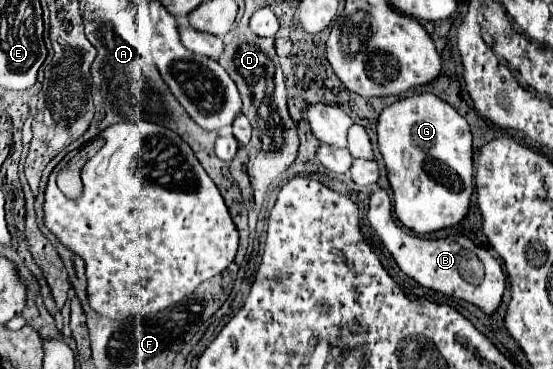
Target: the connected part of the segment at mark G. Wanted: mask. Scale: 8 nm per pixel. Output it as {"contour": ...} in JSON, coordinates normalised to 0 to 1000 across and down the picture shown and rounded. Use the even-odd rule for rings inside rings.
{"contour":[[[750,252],[696,290],[682,322],[685,409],[711,512],[718,593],[750,631],[783,631],[826,610],[848,566],[855,523],[855,404],[848,333],[801,268],[783,252]]]}

